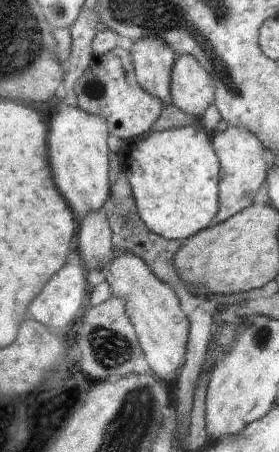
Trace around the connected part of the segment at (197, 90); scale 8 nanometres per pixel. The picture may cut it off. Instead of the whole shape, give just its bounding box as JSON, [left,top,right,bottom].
[170,54,217,119]

